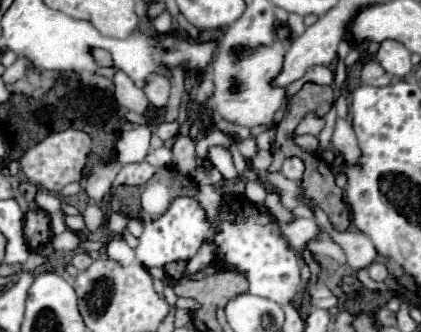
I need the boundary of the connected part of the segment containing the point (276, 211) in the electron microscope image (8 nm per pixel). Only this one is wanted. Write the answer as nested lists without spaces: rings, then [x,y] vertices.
[[[267,193],[265,209],[267,209],[275,219],[279,219],[279,221],[291,221],[289,211],[285,211],[285,209],[283,209],[283,205],[281,205],[281,201],[279,201],[279,197],[277,197],[275,193]]]

